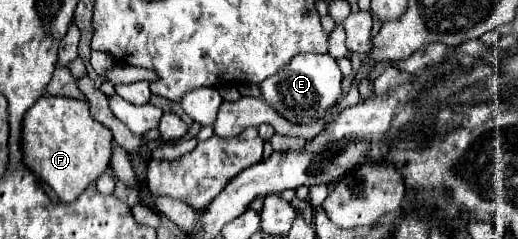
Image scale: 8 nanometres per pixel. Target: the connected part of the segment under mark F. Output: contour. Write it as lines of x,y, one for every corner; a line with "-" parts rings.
42,96
24,116
24,162
56,194
60,202
74,202
108,168
112,158
112,132
90,116
86,100

